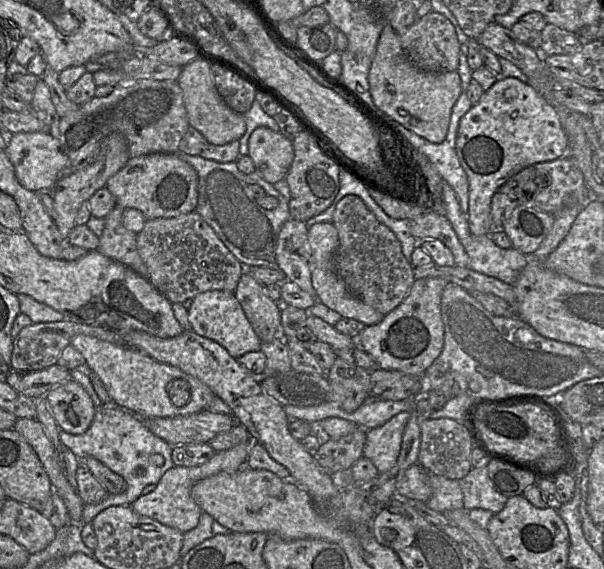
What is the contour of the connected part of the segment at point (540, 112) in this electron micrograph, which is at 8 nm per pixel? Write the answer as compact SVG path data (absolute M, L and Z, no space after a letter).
M499 77L460 119L455 148L469 181L469 229L479 236L493 230L491 200L498 187L530 165L565 156L568 138L551 101L528 82Z

